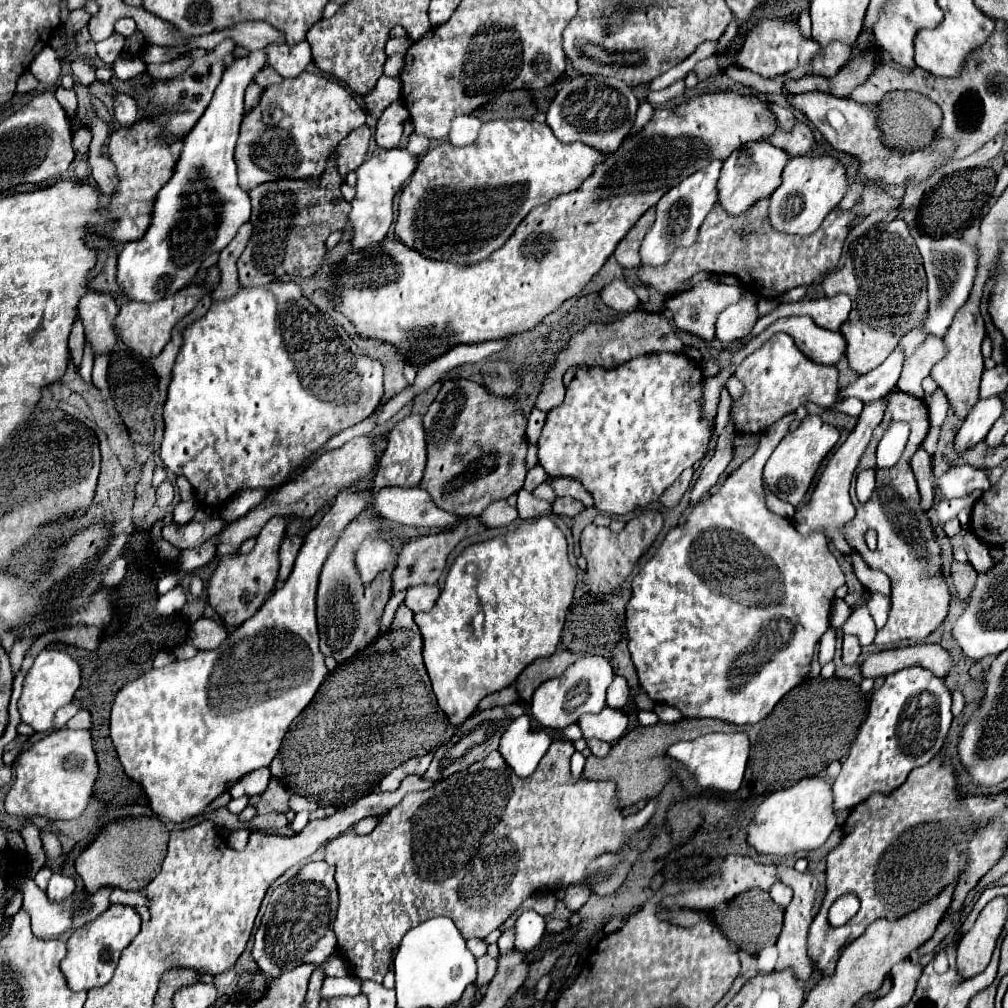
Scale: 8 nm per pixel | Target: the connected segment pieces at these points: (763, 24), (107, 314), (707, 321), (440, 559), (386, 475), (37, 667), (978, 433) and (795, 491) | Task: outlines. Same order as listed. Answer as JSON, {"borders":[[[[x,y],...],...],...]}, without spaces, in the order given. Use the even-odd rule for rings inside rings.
{"borders":[[[[771,17],[771,19],[757,21],[749,29],[743,47],[737,51],[735,65],[743,67],[743,69],[749,69],[749,71],[753,71],[753,73],[757,73],[757,75],[761,75],[765,79],[773,79],[775,75],[783,75],[783,73],[787,73],[791,69],[809,67],[813,63],[813,59],[821,53],[821,49],[823,47],[813,37],[805,37],[801,33],[797,21]]],[[[87,289],[79,301],[79,317],[85,325],[85,339],[97,353],[109,353],[117,343],[115,315],[119,313],[111,293],[99,293]]],[[[701,281],[697,283],[693,289],[689,291],[683,291],[671,299],[667,299],[667,309],[671,309],[675,313],[673,321],[675,321],[675,327],[685,331],[685,333],[691,333],[691,335],[697,335],[705,341],[713,341],[715,337],[715,319],[717,315],[731,303],[735,301],[741,301],[743,299],[743,291],[739,285],[725,285],[725,283],[715,283],[715,281]]],[[[467,517],[463,523],[459,523],[453,531],[445,531],[445,533],[437,533],[437,535],[425,535],[425,537],[415,537],[415,539],[409,539],[403,549],[401,549],[401,555],[399,555],[399,563],[395,567],[395,573],[393,573],[393,593],[399,593],[399,591],[405,591],[409,589],[411,585],[435,585],[439,575],[443,573],[445,569],[445,563],[447,563],[447,555],[453,551],[453,547],[465,539],[465,537],[471,537],[479,531],[483,531],[485,527],[479,523],[477,517]]],[[[411,413],[405,419],[397,421],[393,429],[387,433],[387,447],[379,459],[379,469],[373,477],[373,483],[377,485],[375,489],[417,487],[423,477],[425,457],[427,457],[427,439],[425,439],[425,429],[423,429],[423,417],[417,413]]],[[[43,649],[37,657],[33,667],[27,671],[25,683],[23,683],[23,693],[19,697],[19,715],[21,721],[31,725],[35,731],[49,731],[53,727],[53,715],[57,709],[63,705],[71,703],[75,691],[81,685],[81,669],[77,661],[63,651],[53,651],[53,649]]],[[[993,395],[993,397],[987,397],[987,399],[979,399],[969,409],[969,413],[967,413],[957,437],[955,437],[957,449],[963,451],[963,449],[983,441],[1001,413],[1003,413],[1003,403],[1001,403],[999,395]]],[[[807,415],[797,429],[793,429],[789,435],[783,437],[783,441],[777,445],[777,449],[767,459],[765,469],[763,469],[765,485],[779,499],[789,501],[791,505],[797,507],[803,501],[823,457],[835,447],[837,441],[839,441],[839,429],[825,423],[819,415]]]]}

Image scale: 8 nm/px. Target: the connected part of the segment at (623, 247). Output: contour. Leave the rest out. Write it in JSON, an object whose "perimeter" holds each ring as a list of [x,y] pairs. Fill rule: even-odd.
{"perimeter":[[[651,207],[651,209],[635,223],[635,227],[625,235],[625,239],[617,245],[617,249],[615,249],[613,255],[615,255],[615,259],[617,259],[623,267],[627,267],[627,269],[639,267],[639,263],[641,263],[639,245],[641,245],[645,233],[647,233],[647,229],[651,229],[653,223],[655,223],[655,207]]]}

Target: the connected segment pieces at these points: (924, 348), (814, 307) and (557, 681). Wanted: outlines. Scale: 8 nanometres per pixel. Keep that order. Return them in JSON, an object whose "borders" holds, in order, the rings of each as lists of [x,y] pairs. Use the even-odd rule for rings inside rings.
{"borders":[[[[929,335],[915,351],[911,357],[905,359],[903,363],[903,371],[901,371],[901,377],[899,377],[899,383],[897,383],[897,389],[905,391],[905,393],[911,393],[915,397],[923,397],[923,389],[921,389],[921,381],[929,375],[931,367],[943,357],[945,353],[945,345],[943,345],[943,339],[935,337],[935,335]]],[[[835,295],[835,297],[821,297],[813,301],[797,301],[797,303],[785,303],[779,305],[773,313],[761,317],[753,331],[742,340],[751,340],[758,336],[765,327],[769,327],[775,319],[787,317],[787,315],[809,315],[819,327],[829,331],[839,331],[839,327],[847,321],[851,311],[851,299],[847,295]]],[[[581,655],[571,667],[565,669],[561,677],[545,681],[535,689],[531,701],[531,715],[547,729],[563,729],[577,723],[583,713],[599,713],[605,707],[605,691],[611,685],[615,673],[609,661],[601,655]]]]}

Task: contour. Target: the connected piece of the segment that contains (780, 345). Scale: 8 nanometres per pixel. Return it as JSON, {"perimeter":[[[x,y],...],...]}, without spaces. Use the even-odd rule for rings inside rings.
{"perimeter":[[[775,333],[757,351],[737,365],[733,377],[743,383],[741,399],[733,399],[731,417],[735,429],[743,433],[763,433],[783,415],[795,411],[799,405],[815,403],[831,409],[839,401],[839,371],[835,365],[813,363],[805,357],[787,333]]]}

